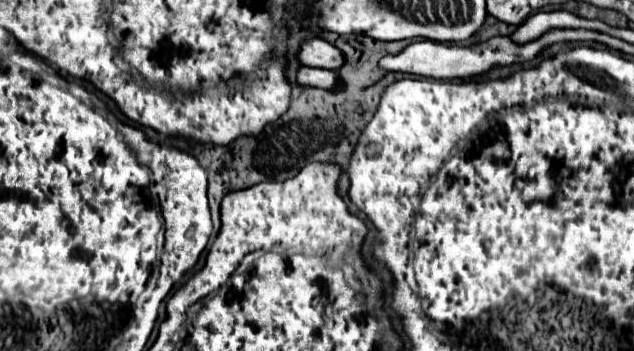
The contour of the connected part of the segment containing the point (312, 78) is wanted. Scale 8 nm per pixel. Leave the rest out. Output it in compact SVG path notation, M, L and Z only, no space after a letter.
M301 67L297 73L297 81L301 85L319 87L319 89L335 89L337 87L337 73L327 69L315 69L315 67Z

